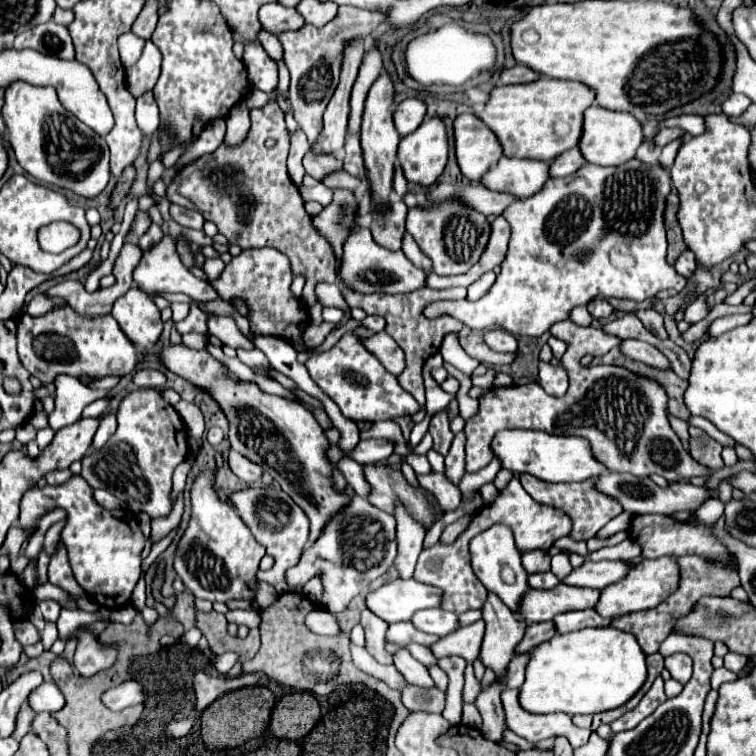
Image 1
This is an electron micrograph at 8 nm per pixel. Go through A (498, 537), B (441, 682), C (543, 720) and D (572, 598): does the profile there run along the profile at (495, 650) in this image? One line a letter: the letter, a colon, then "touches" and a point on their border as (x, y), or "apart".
A: touches (502, 601)
B: apart
C: apart
D: touches (520, 619)

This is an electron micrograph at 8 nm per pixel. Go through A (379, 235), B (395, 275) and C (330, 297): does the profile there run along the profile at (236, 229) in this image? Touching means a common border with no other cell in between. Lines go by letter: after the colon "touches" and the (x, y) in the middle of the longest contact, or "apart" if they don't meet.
A: apart
B: touches (336, 271)
C: touches (320, 283)

